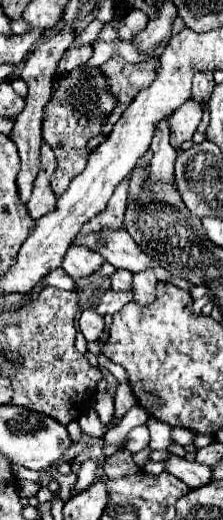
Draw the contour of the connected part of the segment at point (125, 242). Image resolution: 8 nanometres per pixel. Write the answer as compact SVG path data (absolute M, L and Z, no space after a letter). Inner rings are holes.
M101 229L97 233L85 233L77 235L73 239L73 245L83 245L91 251L97 251L99 255L105 257L113 267L127 269L131 273L143 271L143 269L153 269L159 281L167 281L171 275L157 267L149 255L145 255L137 243L131 239L131 235L125 229Z

